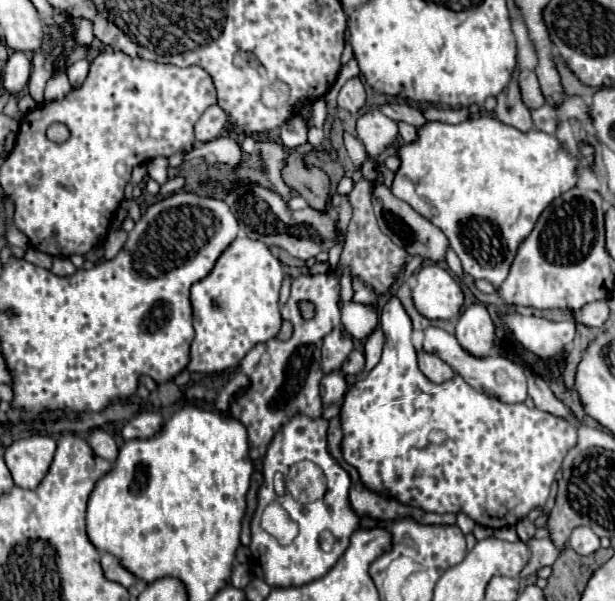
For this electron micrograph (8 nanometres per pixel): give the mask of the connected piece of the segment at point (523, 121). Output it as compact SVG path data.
M516 65L514 73L512 73L512 81L508 83L506 91L502 91L498 95L496 117L506 125L518 127L520 131L528 131L534 125L530 119L530 109L522 101L522 93L520 93L520 85L518 85L518 73L520 73L520 67Z

